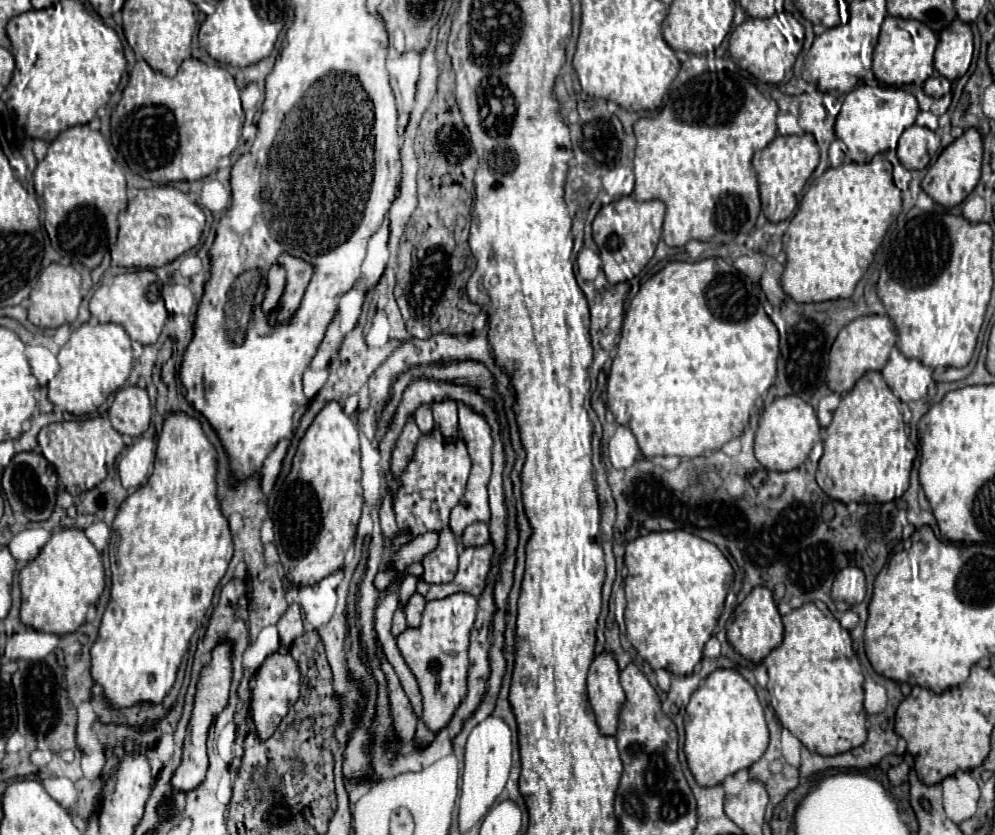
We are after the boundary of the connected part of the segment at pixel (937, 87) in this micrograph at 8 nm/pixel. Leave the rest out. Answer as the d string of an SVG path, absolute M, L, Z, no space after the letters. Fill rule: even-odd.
M931 76L927 82L925 82L925 86L923 86L923 90L925 90L925 94L929 94L929 96L933 96L933 98L941 98L943 94L945 94L945 84L943 84L945 80L941 78L941 76Z

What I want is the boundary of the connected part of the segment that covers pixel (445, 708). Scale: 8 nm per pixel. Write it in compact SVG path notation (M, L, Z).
M455 592L455 594L451 594L447 598L441 598L441 600L429 600L425 610L423 610L421 624L417 628L405 628L397 636L397 646L399 646L405 662L409 664L411 672L417 679L422 695L422 720L431 732L439 732L451 720L453 712L457 710L457 706L465 698L465 692L467 692L467 668L469 668L467 646L469 646L469 632L473 628L475 614L477 614L475 596L471 596L467 592Z

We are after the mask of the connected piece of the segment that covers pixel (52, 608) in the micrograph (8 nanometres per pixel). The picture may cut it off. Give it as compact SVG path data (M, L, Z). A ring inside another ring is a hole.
M63 528L59 532L53 532L45 548L39 552L39 556L19 572L19 586L21 586L21 622L25 626L57 636L71 634L85 622L89 606L93 606L99 600L105 588L105 570L101 554L95 550L95 546L91 544L91 540L85 536L83 530Z

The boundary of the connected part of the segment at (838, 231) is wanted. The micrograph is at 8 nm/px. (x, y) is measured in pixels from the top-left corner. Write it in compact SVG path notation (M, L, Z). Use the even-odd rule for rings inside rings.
M877 154L867 164L851 162L829 168L811 182L783 240L787 262L781 284L795 302L825 302L853 294L889 224L901 212L901 192L894 184L892 169L889 160Z

